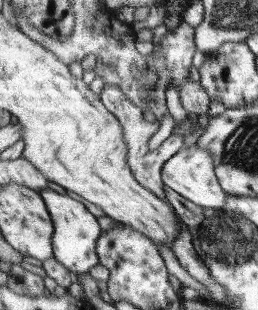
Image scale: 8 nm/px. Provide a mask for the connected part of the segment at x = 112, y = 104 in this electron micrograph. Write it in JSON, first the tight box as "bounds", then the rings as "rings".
{"bounds":[99,85,169,202],"rings":[[[107,85],[102,94],[99,95],[104,103],[118,118],[122,123],[125,130],[125,139],[129,145],[129,164],[132,167],[134,176],[138,179],[138,182],[142,183],[142,186],[149,188],[154,194],[157,194],[162,200],[169,202],[169,198],[166,194],[165,182],[163,181],[163,174],[158,172],[156,176],[152,176],[152,168],[150,168],[150,160],[146,158],[150,154],[150,138],[158,132],[159,123],[157,121],[148,122],[144,119],[144,111],[138,108],[130,98],[126,97],[120,89],[120,85]]]}

